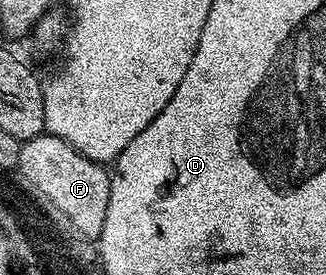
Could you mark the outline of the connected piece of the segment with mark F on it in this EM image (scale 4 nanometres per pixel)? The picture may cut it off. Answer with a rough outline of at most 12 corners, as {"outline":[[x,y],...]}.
{"outline":[[45,132],[21,145],[32,183],[96,234],[110,174]]}

